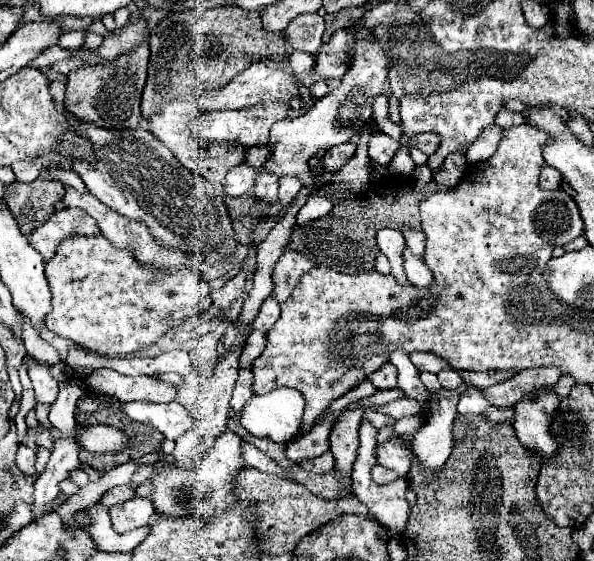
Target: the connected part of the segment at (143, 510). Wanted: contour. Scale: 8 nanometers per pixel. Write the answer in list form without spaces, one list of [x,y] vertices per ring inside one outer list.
[[[135,497],[135,499],[129,499],[125,503],[113,505],[109,509],[113,529],[119,533],[149,525],[153,513],[155,513],[155,509],[153,509],[151,501],[147,501],[147,497]]]

